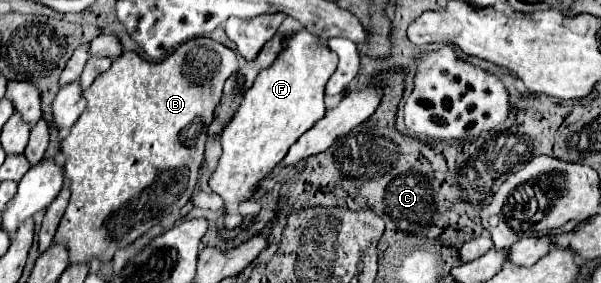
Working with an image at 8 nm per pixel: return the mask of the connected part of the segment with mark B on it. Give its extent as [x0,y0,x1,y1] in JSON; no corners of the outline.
[55,38,237,264]

